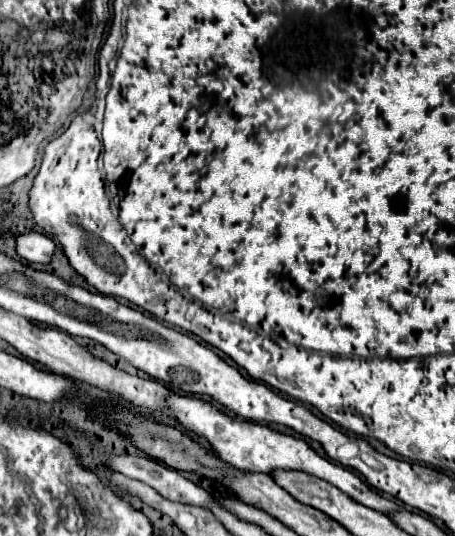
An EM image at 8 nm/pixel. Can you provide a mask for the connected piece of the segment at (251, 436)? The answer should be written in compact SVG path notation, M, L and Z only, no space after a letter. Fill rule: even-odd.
M169 390L167 396L167 404L169 404L169 412L173 414L173 418L179 420L179 424L187 430L193 432L201 438L205 438L211 448L221 456L221 460L227 460L229 464L233 464L235 468L241 470L251 470L251 472L265 472L269 474L275 468L281 470L301 470L301 472L309 472L321 480L327 480L329 484L337 486L341 492L345 492L347 496L351 496L353 500L357 500L359 504L365 504L377 512L391 512L397 510L399 506L393 500L387 500L385 496L381 496L377 490L369 488L357 474L337 466L335 462L321 458L305 440L289 436L289 434L281 434L265 424L259 422L249 422L249 420L241 420L241 418L231 418L227 414L223 414L221 410L217 410L211 402L193 398L193 396L181 396L173 390Z

